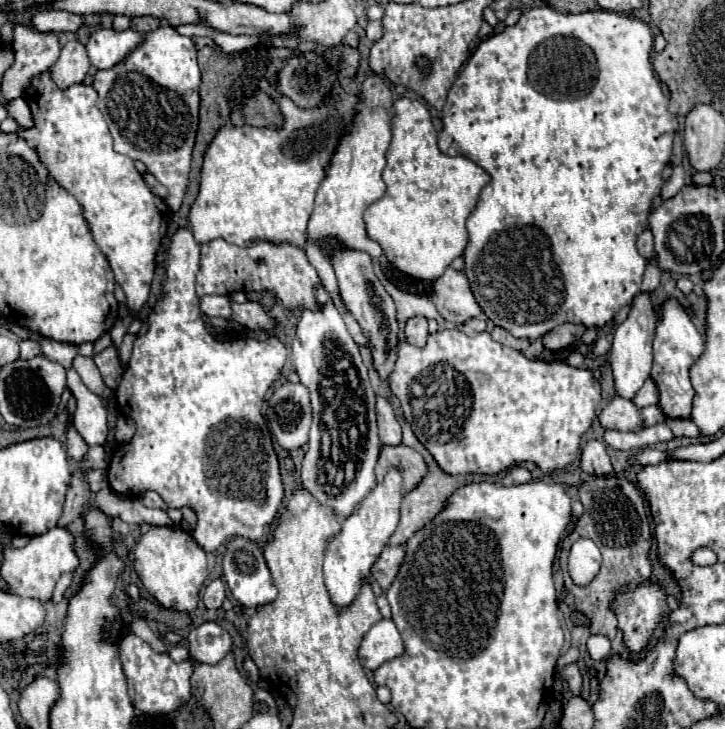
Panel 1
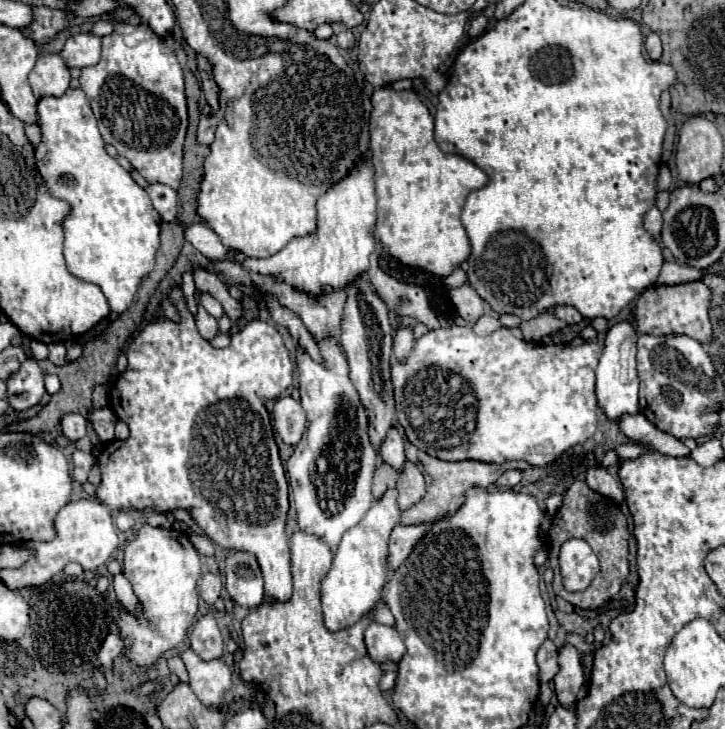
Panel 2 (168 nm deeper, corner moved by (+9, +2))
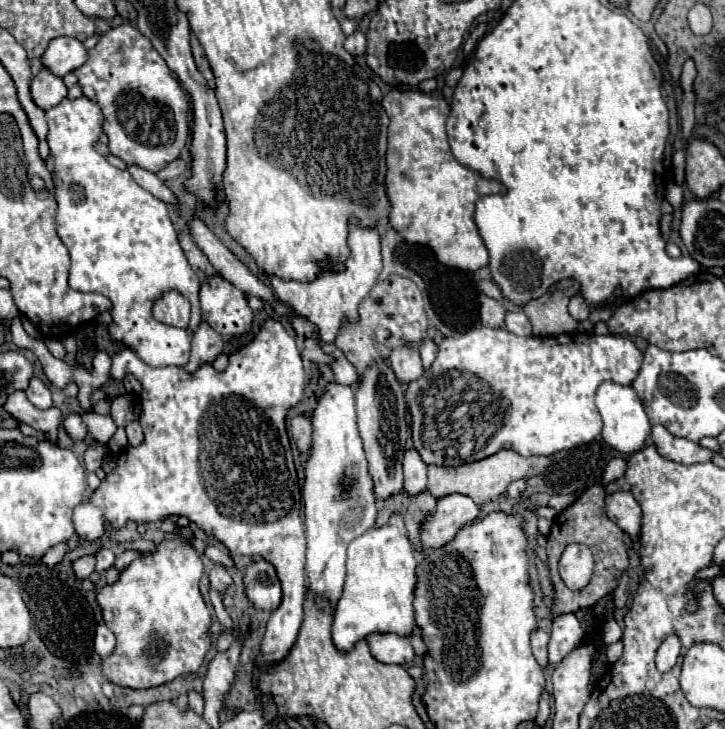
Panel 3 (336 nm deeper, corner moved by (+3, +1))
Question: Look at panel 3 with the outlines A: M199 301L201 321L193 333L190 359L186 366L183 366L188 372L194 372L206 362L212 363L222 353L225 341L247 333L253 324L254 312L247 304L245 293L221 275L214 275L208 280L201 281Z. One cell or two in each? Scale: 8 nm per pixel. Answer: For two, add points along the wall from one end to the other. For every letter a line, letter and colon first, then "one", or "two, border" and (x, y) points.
A: two, border (201, 319), (203, 318), (225, 340)

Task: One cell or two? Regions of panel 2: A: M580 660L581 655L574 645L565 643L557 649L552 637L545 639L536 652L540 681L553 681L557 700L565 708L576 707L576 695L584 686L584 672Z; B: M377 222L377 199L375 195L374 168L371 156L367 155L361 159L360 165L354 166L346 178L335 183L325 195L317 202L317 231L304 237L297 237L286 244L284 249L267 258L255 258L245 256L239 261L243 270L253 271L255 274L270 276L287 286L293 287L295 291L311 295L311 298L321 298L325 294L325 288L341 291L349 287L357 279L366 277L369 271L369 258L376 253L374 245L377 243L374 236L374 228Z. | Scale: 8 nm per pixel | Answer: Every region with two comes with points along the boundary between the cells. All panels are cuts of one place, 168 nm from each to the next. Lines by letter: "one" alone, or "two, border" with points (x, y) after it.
A: two, border (557, 649), (556, 661), (558, 670), (553, 676), (553, 680)
B: one

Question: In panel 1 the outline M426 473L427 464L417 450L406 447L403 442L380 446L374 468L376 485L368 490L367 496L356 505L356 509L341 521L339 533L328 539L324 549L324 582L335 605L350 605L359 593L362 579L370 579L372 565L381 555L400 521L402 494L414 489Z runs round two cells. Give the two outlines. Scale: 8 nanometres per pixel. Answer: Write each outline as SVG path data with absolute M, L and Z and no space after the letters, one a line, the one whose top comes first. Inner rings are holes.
M403 442L380 446L379 458L374 468L376 482L382 482L391 467L396 467L401 473L402 494L414 489L427 473L424 457L417 450L406 447Z
M391 467L382 482L376 482L367 496L356 505L345 520L339 533L330 537L324 549L324 582L333 603L347 607L359 593L362 579L370 579L375 560L381 555L400 521L402 478L399 469Z

